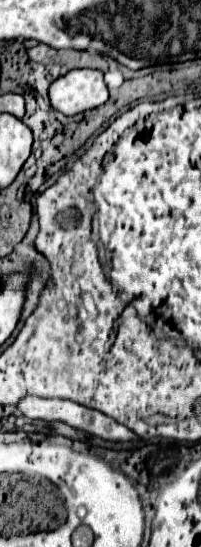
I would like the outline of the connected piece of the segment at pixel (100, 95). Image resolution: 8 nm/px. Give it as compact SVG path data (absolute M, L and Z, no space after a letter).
M72 69L50 85L52 107L64 115L78 115L108 101L108 89L98 69Z

